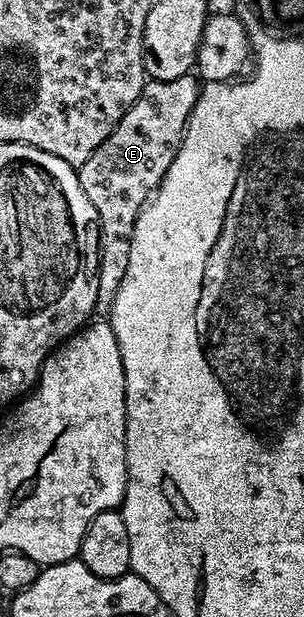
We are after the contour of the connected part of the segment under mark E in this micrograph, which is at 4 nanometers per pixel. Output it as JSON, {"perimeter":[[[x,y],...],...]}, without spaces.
{"perimeter":[[[194,73],[181,76],[169,84],[169,88],[147,88],[141,97],[125,112],[121,124],[113,128],[113,132],[100,146],[85,160],[85,164],[78,167],[79,183],[85,188],[85,196],[89,196],[89,204],[97,208],[99,217],[99,245],[101,257],[99,259],[99,286],[97,287],[97,300],[95,301],[95,314],[106,315],[115,303],[115,293],[125,276],[125,268],[129,260],[131,237],[137,216],[143,210],[152,193],[159,189],[163,177],[169,172],[173,160],[177,156],[179,146],[183,143],[183,134],[187,131],[187,121],[191,109],[199,98],[201,82]]]}

